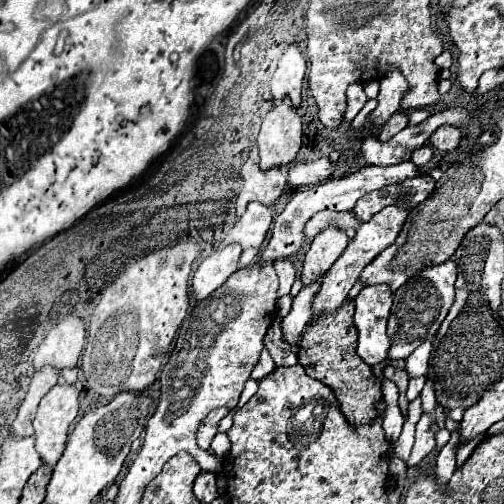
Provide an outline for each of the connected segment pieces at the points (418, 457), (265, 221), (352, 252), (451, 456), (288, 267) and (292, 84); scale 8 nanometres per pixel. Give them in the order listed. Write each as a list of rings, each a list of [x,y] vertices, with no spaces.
[[[423,413],[421,419],[419,419],[419,423],[417,423],[415,445],[413,445],[411,457],[407,461],[409,467],[419,467],[427,459],[427,455],[435,449],[435,445],[437,445],[435,443],[435,431],[431,429],[431,423],[433,423],[433,419],[427,413]]]
[[[249,203],[247,211],[243,213],[243,217],[237,219],[237,223],[227,233],[221,247],[229,245],[229,243],[241,243],[243,249],[261,247],[271,223],[273,223],[273,215],[275,215],[273,207],[267,207],[261,203]]]
[[[385,207],[383,211],[379,211],[377,215],[373,215],[373,219],[369,223],[363,223],[357,227],[357,235],[349,241],[347,249],[341,253],[341,257],[333,263],[333,267],[329,269],[329,273],[325,273],[323,281],[321,281],[321,291],[317,293],[317,297],[313,299],[313,319],[319,317],[321,313],[333,313],[331,309],[337,309],[343,305],[343,301],[347,299],[351,287],[355,285],[355,281],[359,279],[361,271],[389,245],[395,243],[397,235],[401,233],[401,225],[405,223],[409,211],[401,209],[401,207]]]
[[[459,427],[451,432],[449,442],[442,448],[436,457],[435,473],[437,484],[441,489],[446,487],[456,469],[457,443],[459,443]]]
[[[279,259],[275,263],[275,271],[279,275],[279,297],[283,297],[291,291],[291,285],[295,283],[295,267],[289,259]]]
[[[297,43],[289,45],[283,53],[277,73],[271,81],[273,99],[281,101],[281,97],[289,95],[293,105],[301,103],[301,89],[303,89],[303,77],[305,77],[305,55]]]

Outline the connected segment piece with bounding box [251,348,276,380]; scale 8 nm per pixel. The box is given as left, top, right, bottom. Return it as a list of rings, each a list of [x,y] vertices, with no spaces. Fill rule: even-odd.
[[[266,348],[261,351],[261,355],[259,357],[259,361],[257,365],[254,367],[251,378],[255,380],[260,380],[262,377],[268,375],[275,369],[276,365],[271,358],[268,350]]]

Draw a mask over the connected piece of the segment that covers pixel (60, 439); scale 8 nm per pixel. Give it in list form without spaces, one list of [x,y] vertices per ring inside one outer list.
[[[57,383],[39,403],[39,411],[33,419],[33,427],[35,427],[35,449],[41,455],[41,459],[47,465],[55,465],[59,461],[59,457],[63,455],[65,443],[67,443],[67,435],[69,435],[69,425],[75,421],[79,413],[79,391],[75,385],[69,383]]]

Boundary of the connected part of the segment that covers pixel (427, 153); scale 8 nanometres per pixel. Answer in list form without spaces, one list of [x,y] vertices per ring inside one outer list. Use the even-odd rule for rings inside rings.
[[[423,145],[421,149],[417,149],[413,155],[411,155],[411,161],[415,163],[415,165],[425,165],[425,163],[429,163],[433,159],[433,149],[431,147],[427,147],[427,145]],[[421,161],[421,163],[419,163]]]

